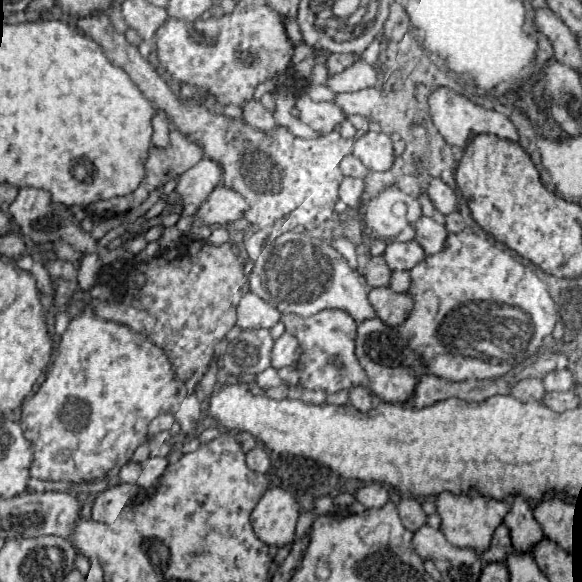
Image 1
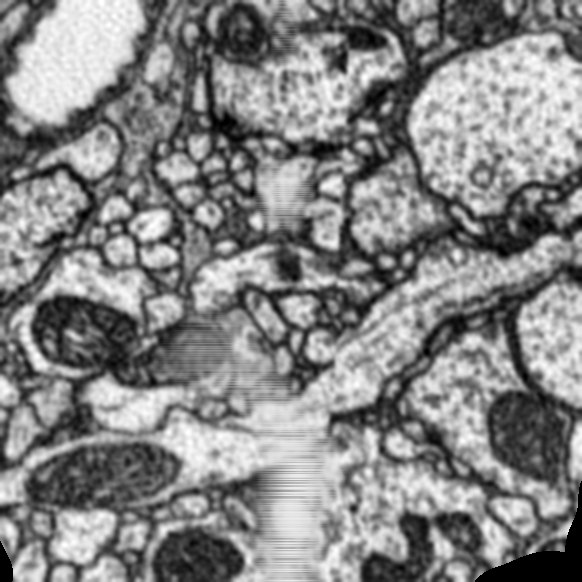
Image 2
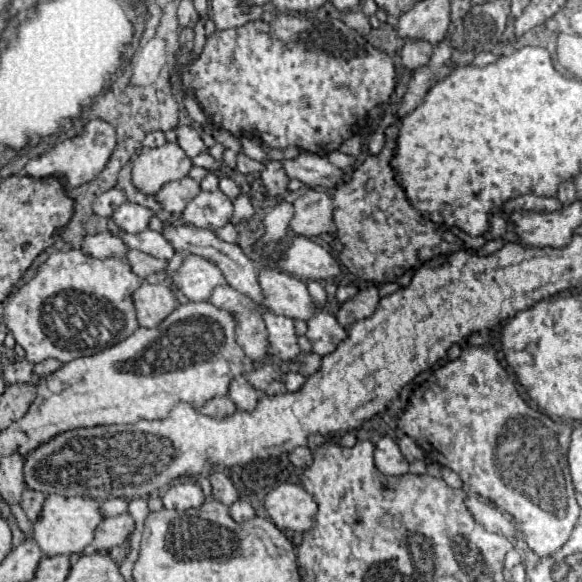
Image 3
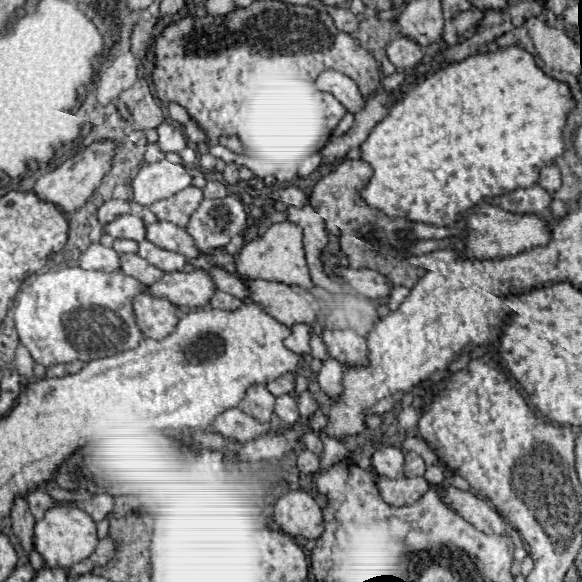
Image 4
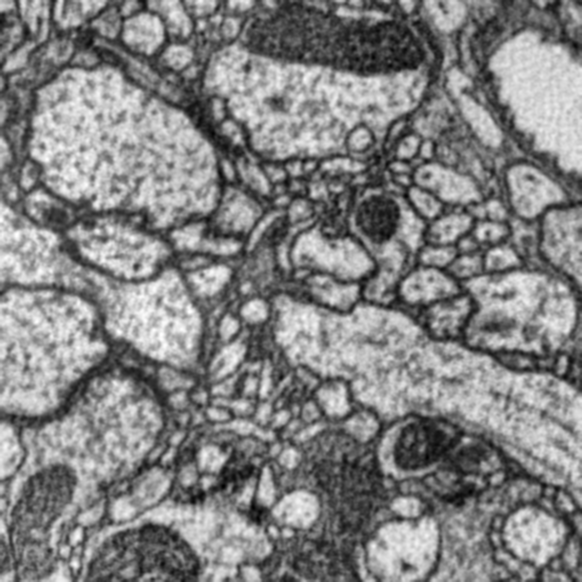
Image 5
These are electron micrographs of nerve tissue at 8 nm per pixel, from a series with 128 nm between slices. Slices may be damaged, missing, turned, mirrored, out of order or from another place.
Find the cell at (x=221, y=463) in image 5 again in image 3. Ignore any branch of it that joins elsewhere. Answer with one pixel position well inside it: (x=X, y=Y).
(x=388, y=460)

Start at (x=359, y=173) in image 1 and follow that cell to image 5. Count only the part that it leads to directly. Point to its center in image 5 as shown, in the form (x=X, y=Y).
(x=426, y=204)

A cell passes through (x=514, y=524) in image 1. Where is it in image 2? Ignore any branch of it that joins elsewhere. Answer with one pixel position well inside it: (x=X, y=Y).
(x=30, y=568)

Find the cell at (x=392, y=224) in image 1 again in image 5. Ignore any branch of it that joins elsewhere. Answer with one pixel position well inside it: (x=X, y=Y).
(x=486, y=232)

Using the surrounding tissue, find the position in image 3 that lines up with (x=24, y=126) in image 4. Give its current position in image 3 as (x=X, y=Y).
(x=13, y=120)

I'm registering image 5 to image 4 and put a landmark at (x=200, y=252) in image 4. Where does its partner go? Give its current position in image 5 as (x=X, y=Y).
(x=392, y=246)

